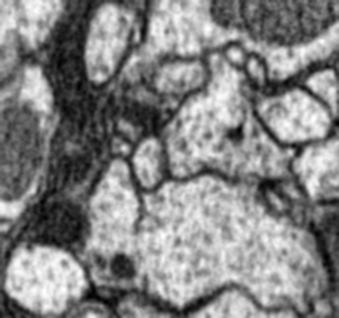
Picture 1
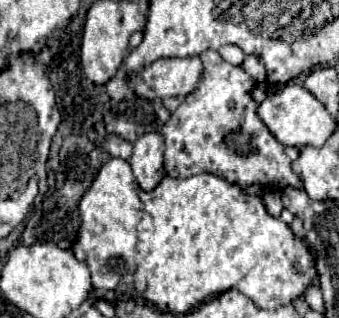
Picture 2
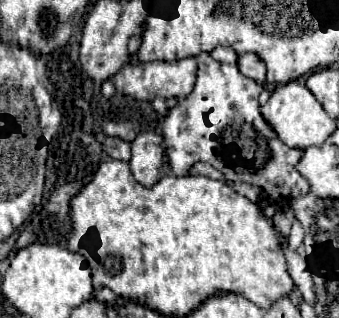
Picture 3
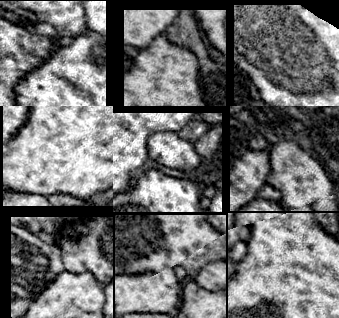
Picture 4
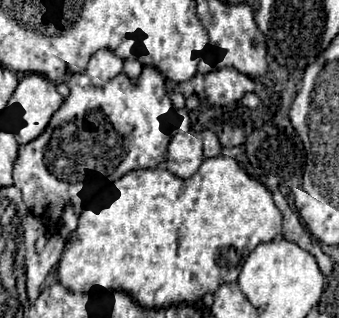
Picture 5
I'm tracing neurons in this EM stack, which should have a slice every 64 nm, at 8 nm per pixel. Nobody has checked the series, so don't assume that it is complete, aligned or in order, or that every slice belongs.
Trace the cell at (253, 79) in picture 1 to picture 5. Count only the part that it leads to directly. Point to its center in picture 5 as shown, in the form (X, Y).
(102, 67)

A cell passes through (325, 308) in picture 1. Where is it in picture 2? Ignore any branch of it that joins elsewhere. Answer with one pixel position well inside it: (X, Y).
(313, 296)

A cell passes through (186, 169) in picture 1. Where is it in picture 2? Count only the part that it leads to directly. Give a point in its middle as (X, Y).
(217, 130)

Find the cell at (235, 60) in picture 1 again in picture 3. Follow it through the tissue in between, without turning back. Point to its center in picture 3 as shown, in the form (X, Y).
(222, 55)

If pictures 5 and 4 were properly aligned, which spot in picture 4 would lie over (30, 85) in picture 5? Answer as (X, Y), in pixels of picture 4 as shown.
(165, 303)

